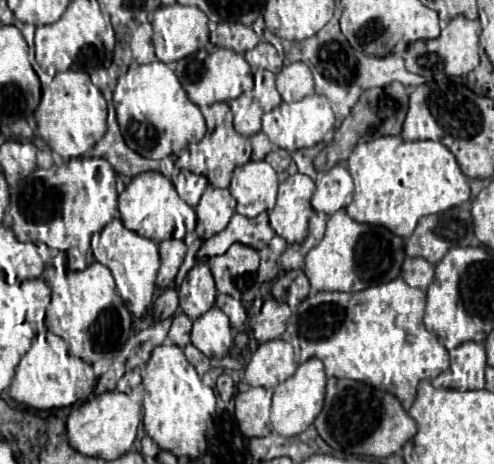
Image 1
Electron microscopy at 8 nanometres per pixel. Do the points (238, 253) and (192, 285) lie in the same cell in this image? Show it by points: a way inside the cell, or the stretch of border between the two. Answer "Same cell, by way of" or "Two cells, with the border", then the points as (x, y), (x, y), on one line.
Two cells, with the border (207, 261), (209, 268), (211, 269), (211, 274), (214, 278), (218, 293)

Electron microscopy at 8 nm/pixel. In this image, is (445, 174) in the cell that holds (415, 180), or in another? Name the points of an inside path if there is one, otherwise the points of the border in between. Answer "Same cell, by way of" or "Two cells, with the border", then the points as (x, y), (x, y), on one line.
Same cell, by way of (430, 179)

